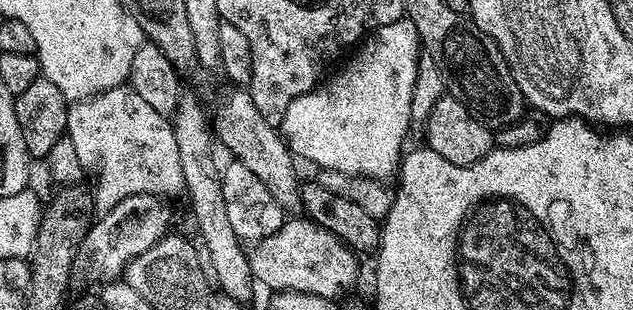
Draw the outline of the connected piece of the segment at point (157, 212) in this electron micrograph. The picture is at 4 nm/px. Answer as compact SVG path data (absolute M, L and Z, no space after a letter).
M135 194L114 203L114 208L106 216L92 221L89 233L83 238L79 252L93 272L101 276L104 272L120 273L130 261L143 254L160 242L170 231L169 212L165 209L166 201L149 194Z

